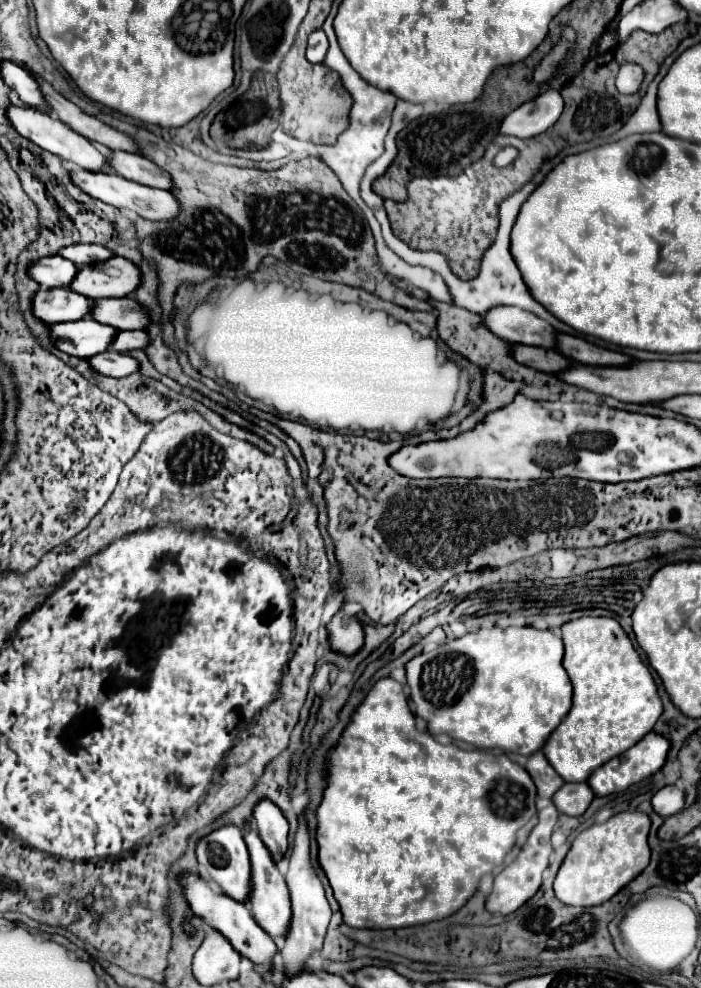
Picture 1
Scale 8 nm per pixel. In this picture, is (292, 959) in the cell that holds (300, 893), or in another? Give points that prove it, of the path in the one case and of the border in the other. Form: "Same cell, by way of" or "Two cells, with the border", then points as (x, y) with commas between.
Same cell, by way of (297, 926)

